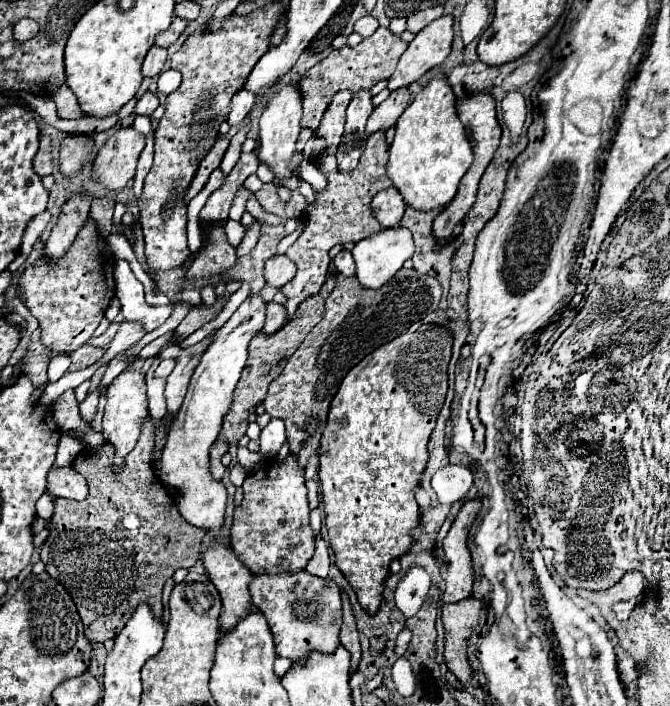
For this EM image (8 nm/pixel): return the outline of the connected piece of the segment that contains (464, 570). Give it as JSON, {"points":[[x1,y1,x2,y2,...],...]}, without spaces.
{"points":[[479,499,465,501,447,537,443,539,443,551,445,551,445,559,441,565,441,577,445,581,445,591,441,597,443,603,457,603,471,597,471,591,473,591,471,567,473,565,471,565,469,549,467,549,467,535,479,509,481,509]]}

